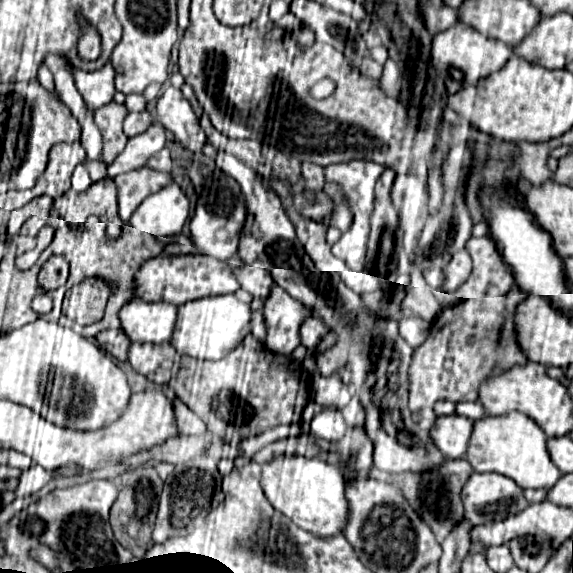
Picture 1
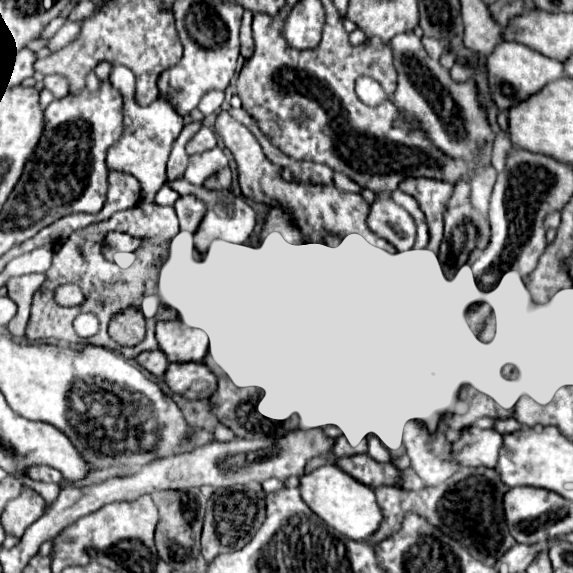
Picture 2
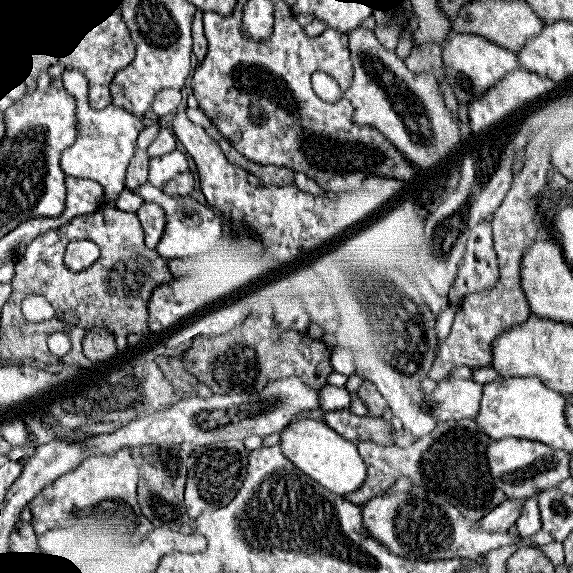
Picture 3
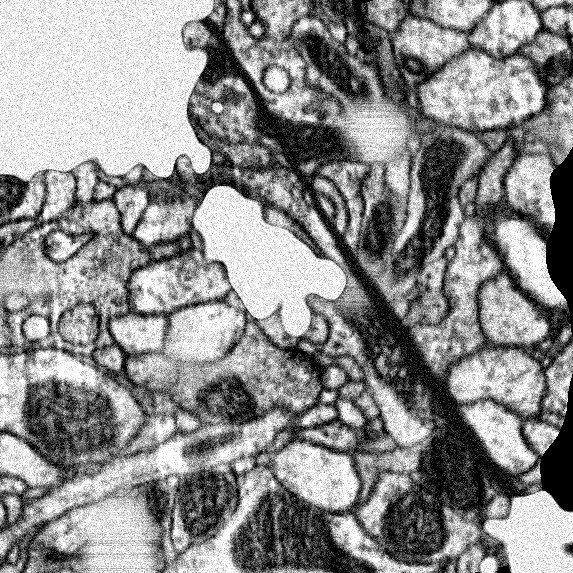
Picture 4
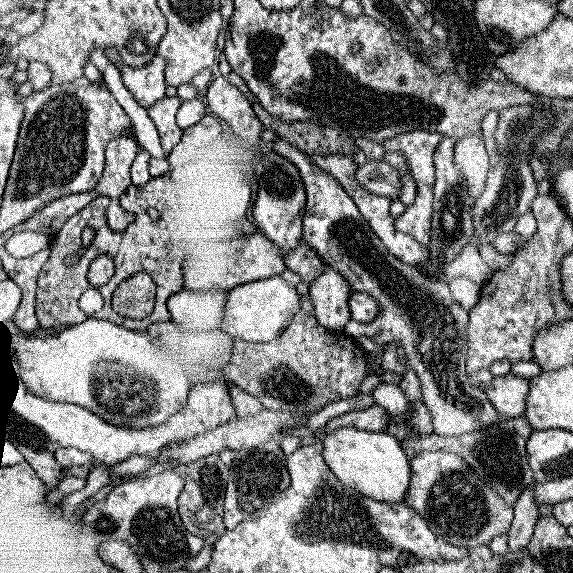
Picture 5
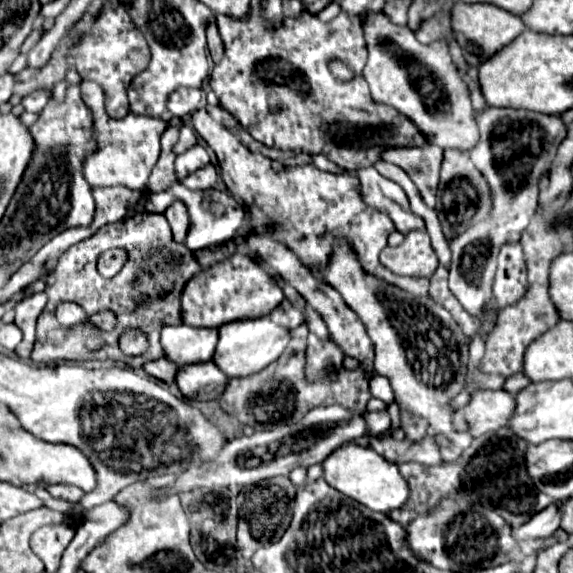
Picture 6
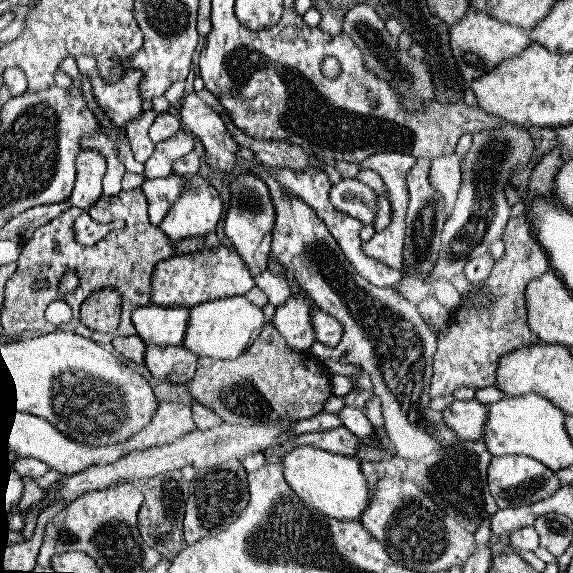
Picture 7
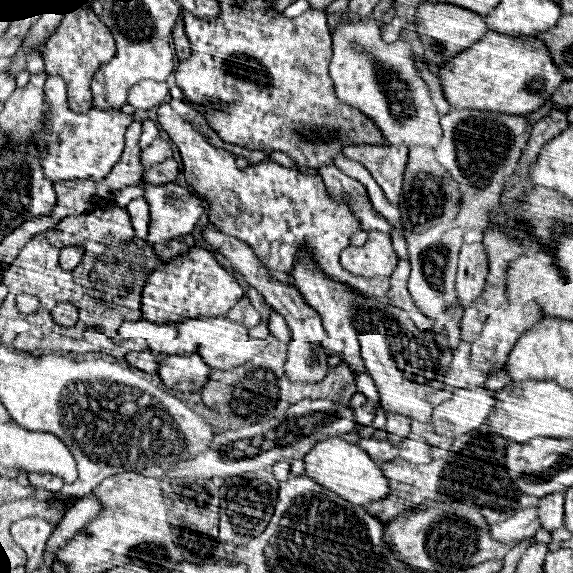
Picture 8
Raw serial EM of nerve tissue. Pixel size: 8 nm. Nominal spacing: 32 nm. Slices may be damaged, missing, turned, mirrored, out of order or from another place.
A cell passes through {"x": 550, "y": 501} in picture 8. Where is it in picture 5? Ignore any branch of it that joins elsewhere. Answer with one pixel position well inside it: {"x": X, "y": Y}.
{"x": 567, "y": 513}

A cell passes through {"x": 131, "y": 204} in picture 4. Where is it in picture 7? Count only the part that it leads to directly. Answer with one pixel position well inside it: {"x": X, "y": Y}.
{"x": 161, "y": 193}

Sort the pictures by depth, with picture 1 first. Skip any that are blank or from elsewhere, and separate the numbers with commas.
1, 5, 7, 4, 2, 3, 6, 8

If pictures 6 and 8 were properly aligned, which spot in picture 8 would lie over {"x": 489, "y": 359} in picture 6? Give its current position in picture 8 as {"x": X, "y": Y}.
{"x": 474, "y": 357}

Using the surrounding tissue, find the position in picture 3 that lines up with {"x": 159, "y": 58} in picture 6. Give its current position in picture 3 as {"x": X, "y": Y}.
{"x": 143, "y": 53}

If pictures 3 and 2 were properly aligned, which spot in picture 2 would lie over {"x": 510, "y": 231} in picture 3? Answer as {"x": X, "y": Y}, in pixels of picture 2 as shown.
{"x": 541, "y": 294}

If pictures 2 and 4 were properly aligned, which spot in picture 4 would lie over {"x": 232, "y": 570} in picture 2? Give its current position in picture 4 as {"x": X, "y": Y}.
{"x": 206, "y": 557}

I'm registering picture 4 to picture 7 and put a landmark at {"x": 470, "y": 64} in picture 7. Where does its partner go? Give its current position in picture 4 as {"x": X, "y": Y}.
{"x": 414, "y": 70}

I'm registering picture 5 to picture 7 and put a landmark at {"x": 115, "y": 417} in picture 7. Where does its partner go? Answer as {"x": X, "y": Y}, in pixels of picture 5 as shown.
{"x": 151, "y": 404}

